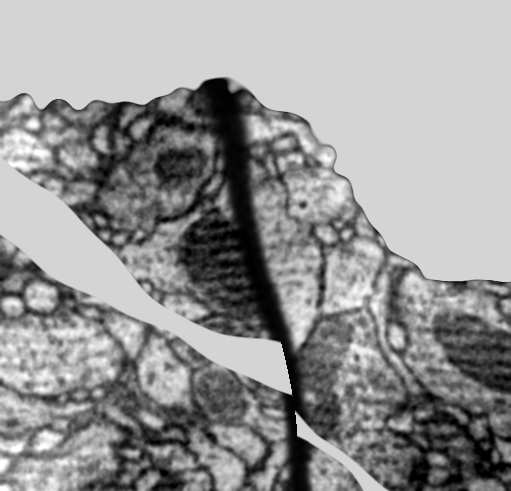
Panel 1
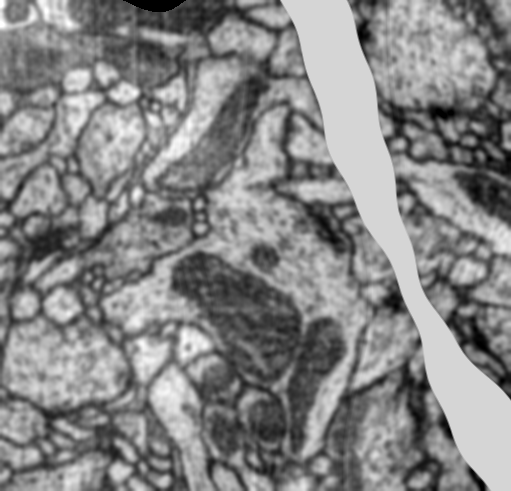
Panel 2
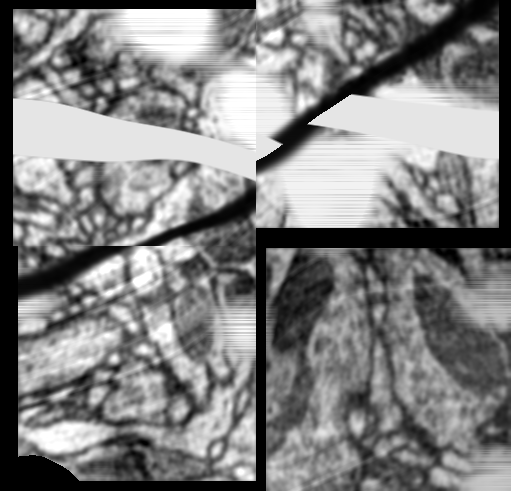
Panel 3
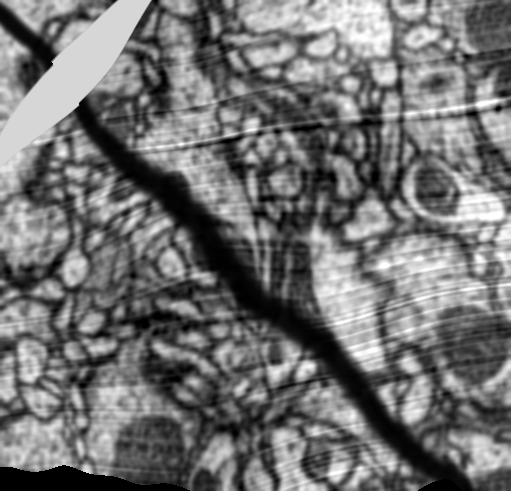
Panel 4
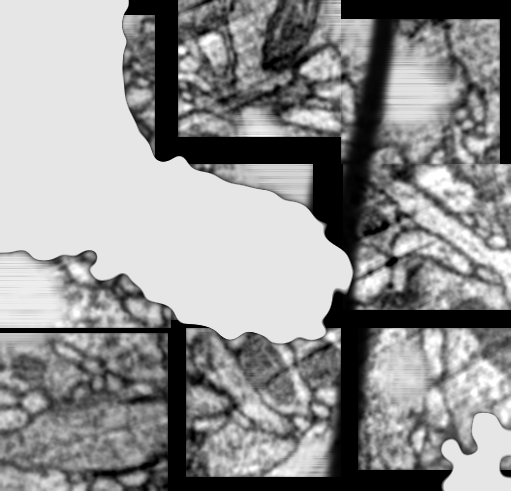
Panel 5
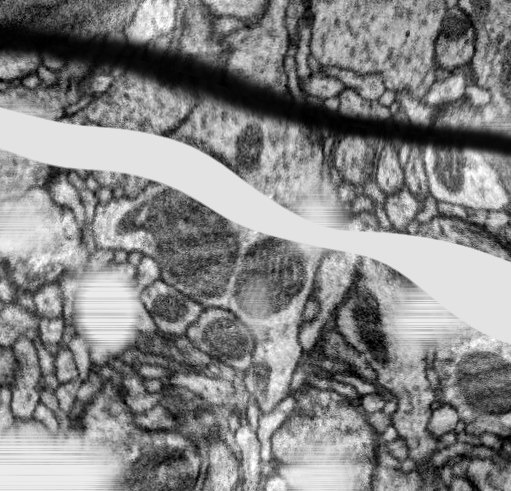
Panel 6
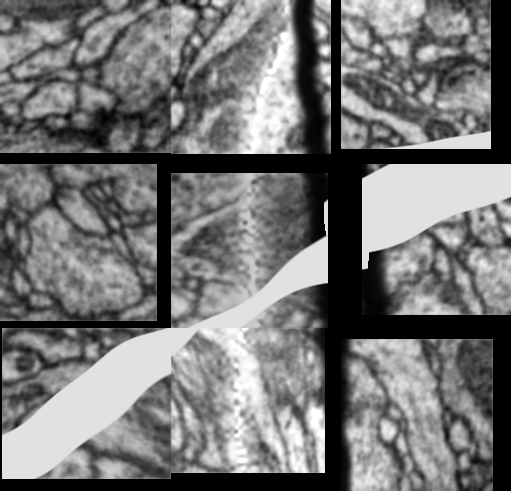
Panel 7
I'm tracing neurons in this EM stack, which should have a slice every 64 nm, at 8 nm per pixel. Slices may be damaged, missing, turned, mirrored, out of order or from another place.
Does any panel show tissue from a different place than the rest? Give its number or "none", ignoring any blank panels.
none

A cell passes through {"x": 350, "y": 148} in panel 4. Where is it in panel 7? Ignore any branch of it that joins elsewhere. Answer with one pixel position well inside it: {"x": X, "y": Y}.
{"x": 379, "y": 133}

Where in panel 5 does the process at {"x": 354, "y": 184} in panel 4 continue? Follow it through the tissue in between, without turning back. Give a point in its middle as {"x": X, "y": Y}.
{"x": 416, "y": 243}

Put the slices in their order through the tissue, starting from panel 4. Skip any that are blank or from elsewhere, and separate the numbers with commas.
4, 6, 7, 2, 1, 3, 5

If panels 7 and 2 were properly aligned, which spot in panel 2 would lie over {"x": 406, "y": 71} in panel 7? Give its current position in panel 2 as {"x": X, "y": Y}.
{"x": 500, "y": 154}

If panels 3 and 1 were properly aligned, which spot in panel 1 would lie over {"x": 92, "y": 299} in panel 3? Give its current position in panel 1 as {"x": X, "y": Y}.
{"x": 94, "y": 405}

